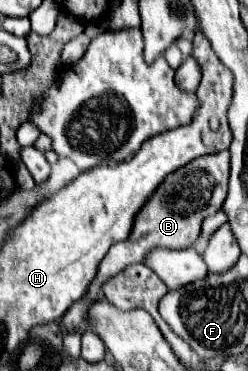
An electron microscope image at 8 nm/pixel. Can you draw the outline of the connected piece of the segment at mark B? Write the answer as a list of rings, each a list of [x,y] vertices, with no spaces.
[[[224,150],[218,154],[200,156],[192,160],[190,164],[186,164],[184,168],[176,170],[176,174],[168,176],[164,184],[160,184],[160,188],[156,190],[156,196],[152,196],[152,200],[148,200],[148,204],[140,210],[140,216],[136,216],[132,236],[110,248],[110,252],[106,254],[106,258],[102,260],[98,268],[98,276],[94,284],[90,286],[88,294],[64,314],[60,328],[62,330],[84,330],[86,328],[84,308],[88,308],[88,304],[94,298],[102,298],[100,286],[104,284],[104,280],[122,272],[128,264],[142,262],[150,250],[154,248],[190,248],[200,234],[202,220],[208,216],[214,216],[222,208],[222,202],[228,192],[228,174],[230,174],[230,154],[228,150]]]

